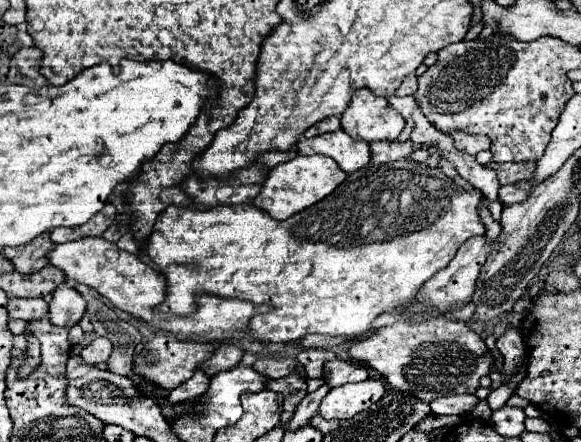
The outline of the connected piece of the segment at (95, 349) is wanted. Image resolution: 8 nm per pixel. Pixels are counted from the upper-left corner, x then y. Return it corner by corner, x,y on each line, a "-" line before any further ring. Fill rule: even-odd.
96,337
82,353
80,357
90,363
90,365
96,365
96,363
102,363
110,357
112,353
112,345
110,345
110,339
102,339
102,337

